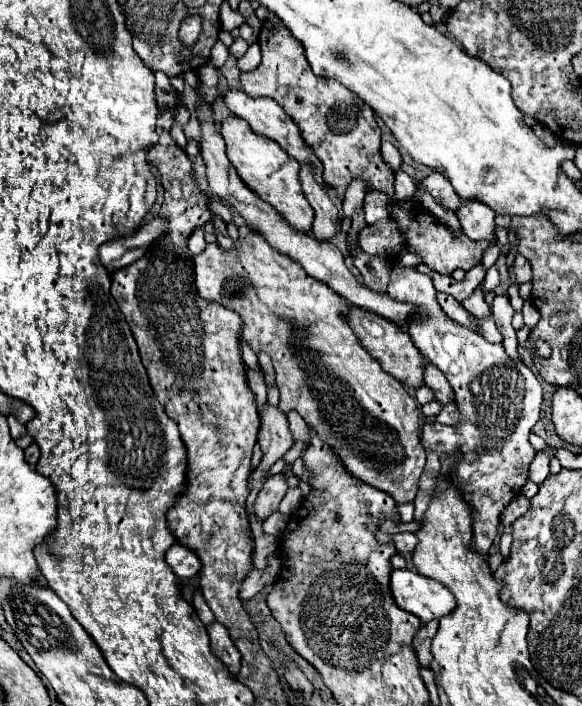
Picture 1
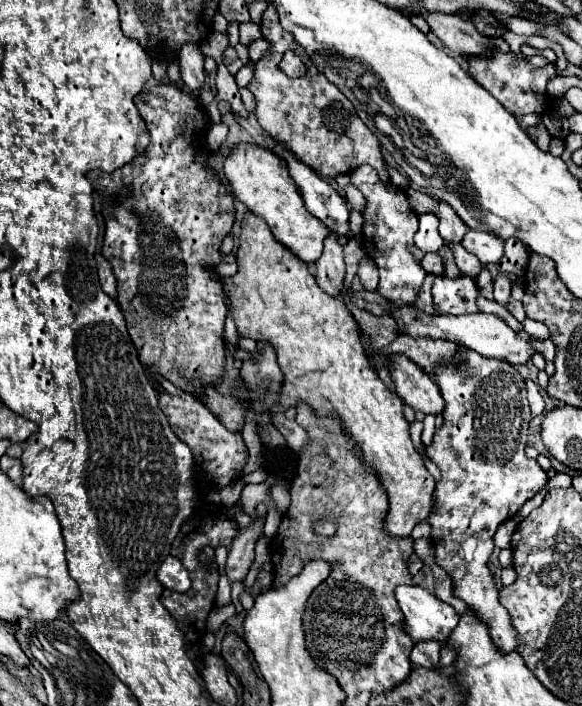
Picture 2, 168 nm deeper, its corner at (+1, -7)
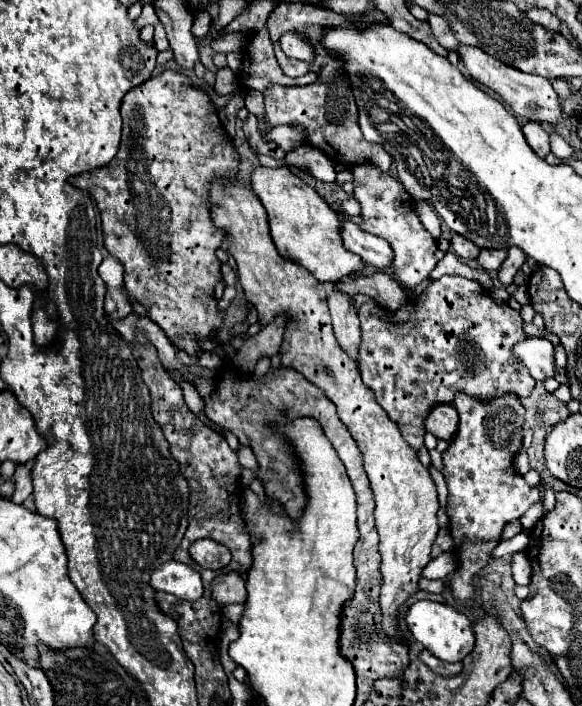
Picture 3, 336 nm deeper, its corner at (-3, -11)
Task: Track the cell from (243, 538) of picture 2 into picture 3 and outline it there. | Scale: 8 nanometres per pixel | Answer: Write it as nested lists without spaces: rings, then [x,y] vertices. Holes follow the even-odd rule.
[[[227,571],[217,575],[211,581],[211,593],[217,599],[219,605],[229,603],[243,603],[247,599],[245,591],[245,577],[239,575],[239,571]]]

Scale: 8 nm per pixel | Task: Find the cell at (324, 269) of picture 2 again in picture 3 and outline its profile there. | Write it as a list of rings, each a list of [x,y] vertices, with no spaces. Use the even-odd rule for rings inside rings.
[[[335,289],[329,293],[327,303],[333,317],[333,331],[335,331],[337,343],[343,347],[343,351],[347,351],[347,355],[357,359],[361,331],[359,331],[359,317],[353,307],[351,295]]]

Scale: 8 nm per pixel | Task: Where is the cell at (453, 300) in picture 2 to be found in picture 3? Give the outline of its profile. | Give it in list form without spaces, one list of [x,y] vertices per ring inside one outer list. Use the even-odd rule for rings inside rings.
[[[445,275],[437,281],[431,281],[425,293],[421,293],[417,299],[409,299],[403,311],[387,311],[381,309],[375,301],[369,301],[361,305],[359,319],[359,371],[363,383],[375,391],[379,405],[399,425],[405,441],[413,449],[419,449],[423,445],[423,419],[427,417],[427,411],[435,403],[451,403],[457,391],[465,391],[467,395],[479,399],[489,399],[501,393],[515,393],[523,399],[535,387],[535,379],[529,375],[529,371],[517,359],[511,359],[513,343],[525,339],[525,333],[521,329],[523,319],[519,311],[511,309],[509,305],[497,305],[491,299],[489,291],[485,291],[477,281],[459,275]]]

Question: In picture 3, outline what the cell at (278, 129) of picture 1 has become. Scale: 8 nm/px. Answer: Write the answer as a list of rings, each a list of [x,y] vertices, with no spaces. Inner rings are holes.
[[[339,215],[339,219],[341,219],[341,239],[345,249],[359,255],[365,263],[375,265],[379,271],[387,269],[393,259],[393,251],[389,243],[375,235],[363,233],[359,225],[355,225],[347,215]]]

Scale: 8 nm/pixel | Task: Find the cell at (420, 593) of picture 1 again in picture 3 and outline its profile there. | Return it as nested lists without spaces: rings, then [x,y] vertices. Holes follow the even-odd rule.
[[[415,601],[407,609],[405,623],[407,623],[415,641],[419,641],[435,657],[439,657],[443,661],[449,661],[449,663],[463,661],[463,657],[469,655],[473,645],[475,645],[475,635],[473,635],[473,627],[471,627],[469,617],[465,613],[459,613],[451,605],[445,605],[445,603]]]

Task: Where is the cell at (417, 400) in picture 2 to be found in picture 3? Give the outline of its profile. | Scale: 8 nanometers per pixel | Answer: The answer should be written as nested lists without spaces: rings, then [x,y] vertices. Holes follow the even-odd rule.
[[[437,403],[435,407],[431,407],[431,411],[429,411],[423,425],[435,437],[449,441],[451,435],[455,435],[457,423],[459,423],[459,417],[457,417],[455,407],[449,405],[449,403]]]

